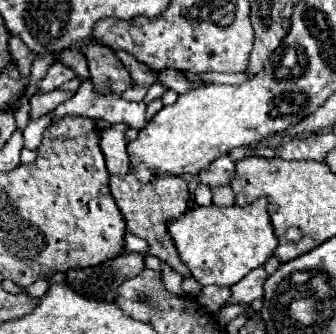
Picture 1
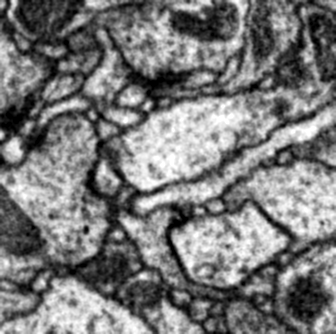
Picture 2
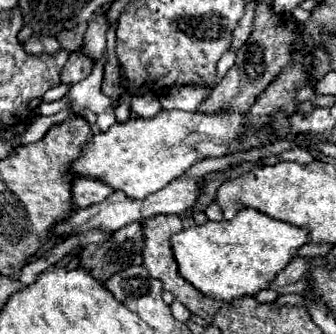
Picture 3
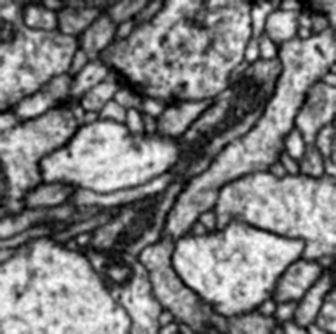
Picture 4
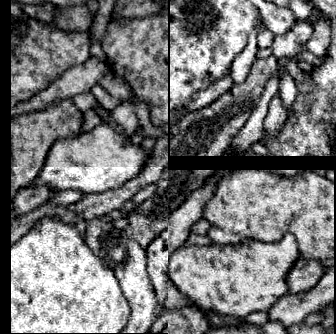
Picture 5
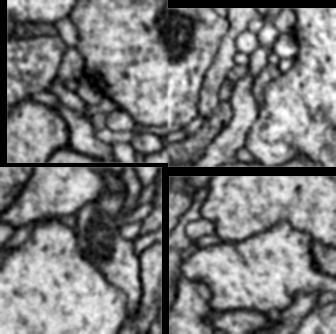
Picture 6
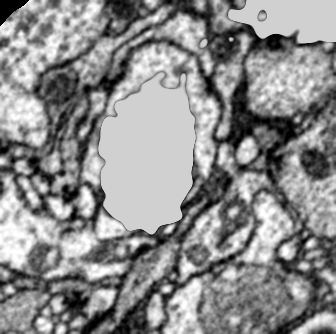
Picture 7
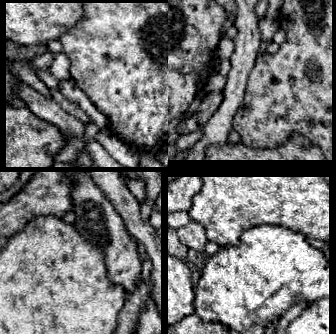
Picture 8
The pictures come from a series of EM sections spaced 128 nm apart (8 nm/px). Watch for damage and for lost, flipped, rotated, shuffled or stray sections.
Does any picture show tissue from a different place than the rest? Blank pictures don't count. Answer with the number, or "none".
7

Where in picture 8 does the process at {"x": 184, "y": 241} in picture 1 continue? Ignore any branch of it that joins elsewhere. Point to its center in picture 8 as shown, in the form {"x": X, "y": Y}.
{"x": 274, "y": 270}

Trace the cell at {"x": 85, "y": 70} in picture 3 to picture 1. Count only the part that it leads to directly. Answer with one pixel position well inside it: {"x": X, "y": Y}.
{"x": 41, "y": 104}

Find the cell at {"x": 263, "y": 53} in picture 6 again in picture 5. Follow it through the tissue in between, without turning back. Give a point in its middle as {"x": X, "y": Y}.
{"x": 254, "y": 133}

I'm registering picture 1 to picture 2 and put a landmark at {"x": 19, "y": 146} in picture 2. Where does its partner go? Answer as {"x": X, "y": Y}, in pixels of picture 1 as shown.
{"x": 20, "y": 144}

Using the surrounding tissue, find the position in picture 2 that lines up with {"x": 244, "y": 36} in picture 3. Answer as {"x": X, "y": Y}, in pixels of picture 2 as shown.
{"x": 245, "y": 39}

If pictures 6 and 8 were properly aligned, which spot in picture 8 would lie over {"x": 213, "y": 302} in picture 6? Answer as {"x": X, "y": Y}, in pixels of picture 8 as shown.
{"x": 209, "y": 312}

